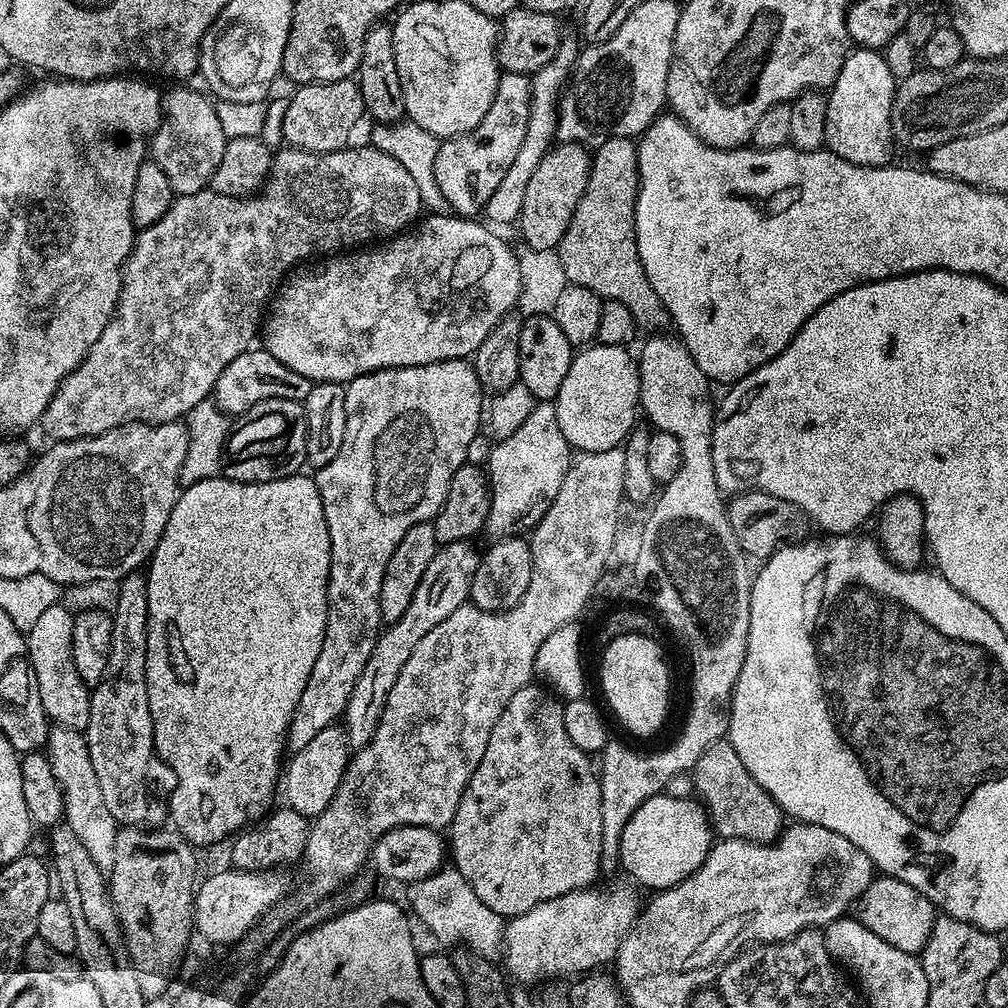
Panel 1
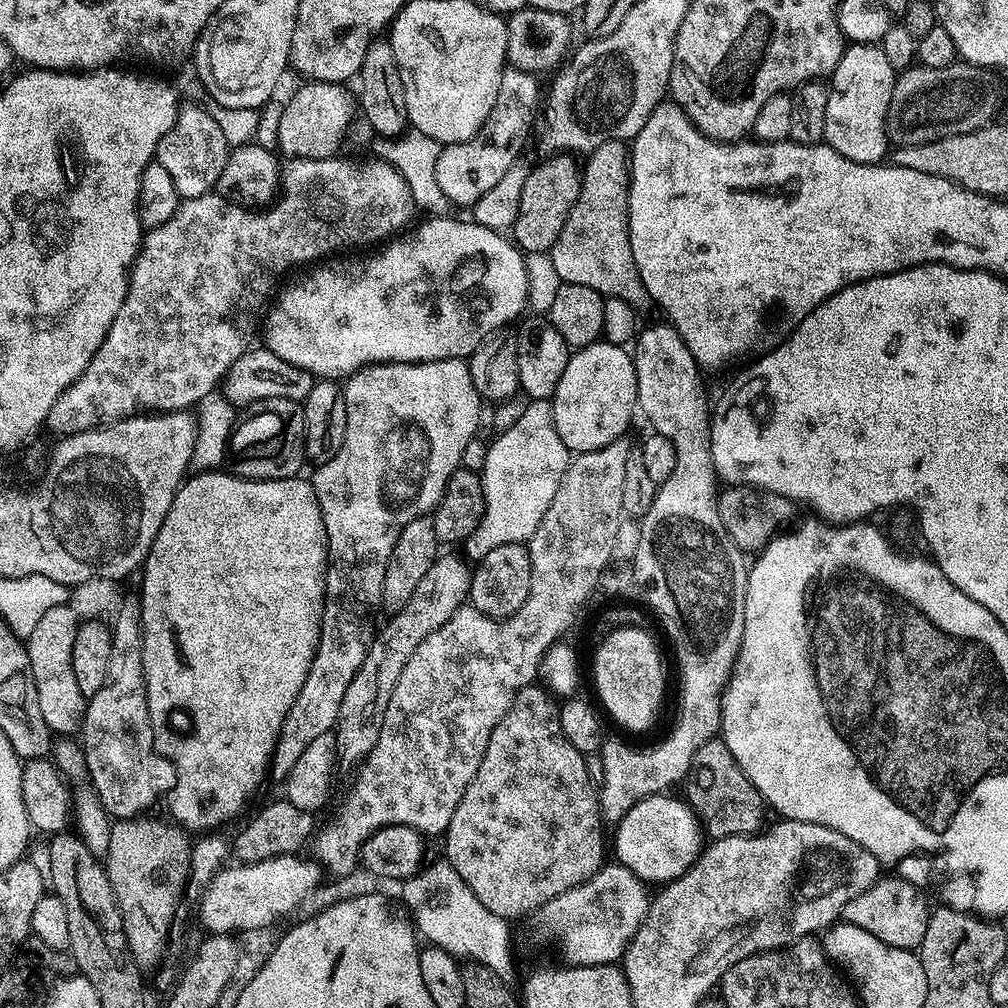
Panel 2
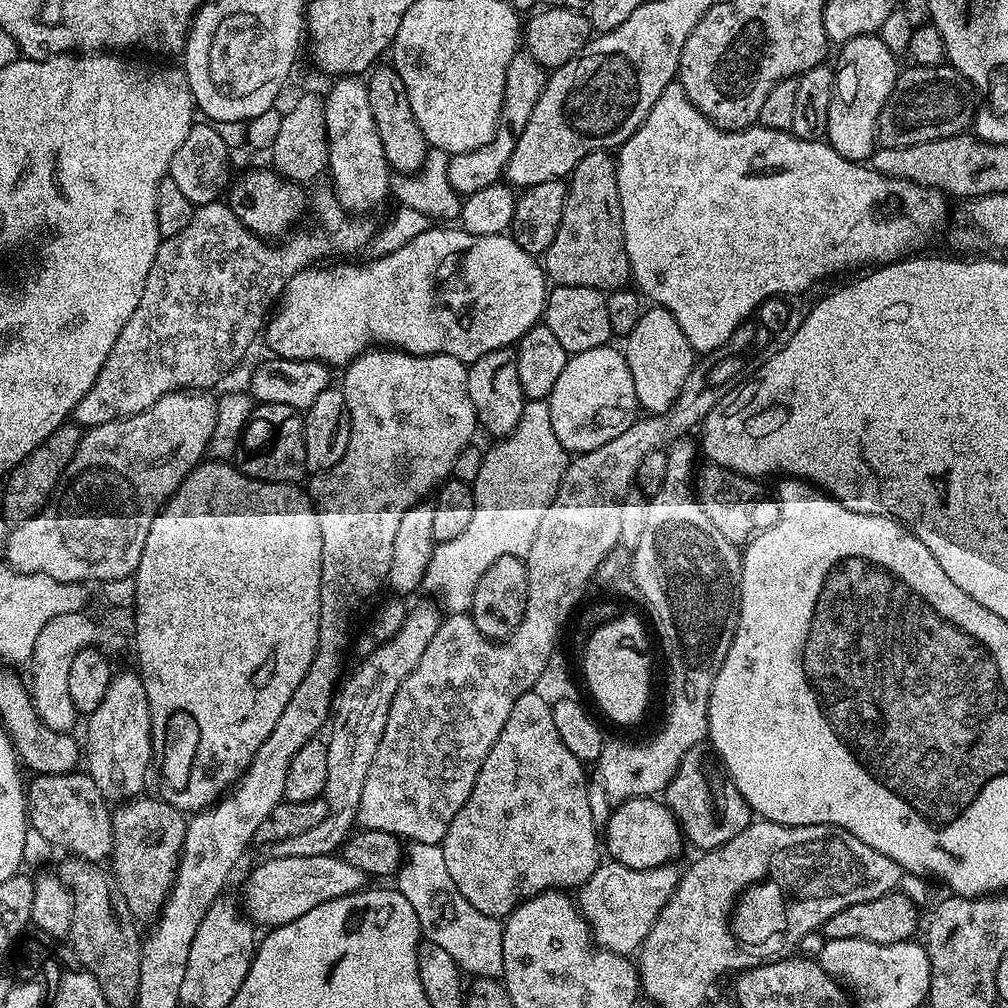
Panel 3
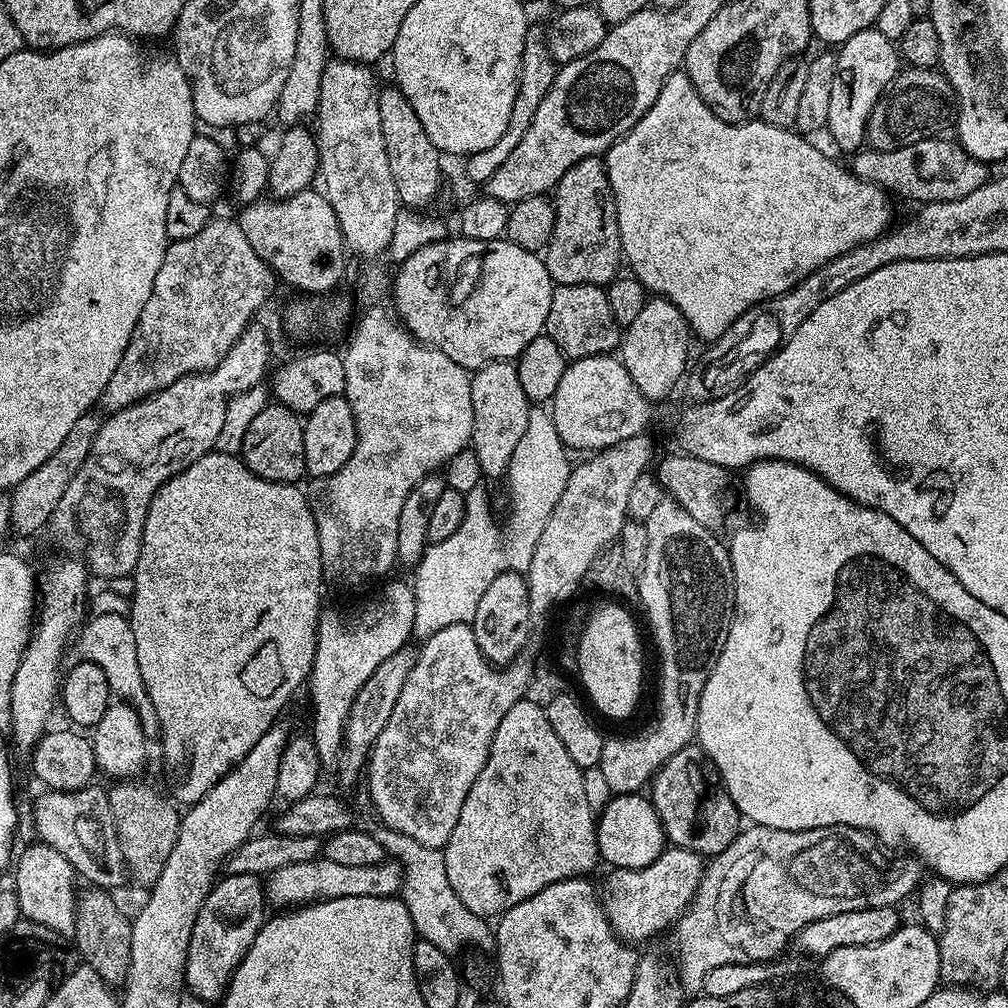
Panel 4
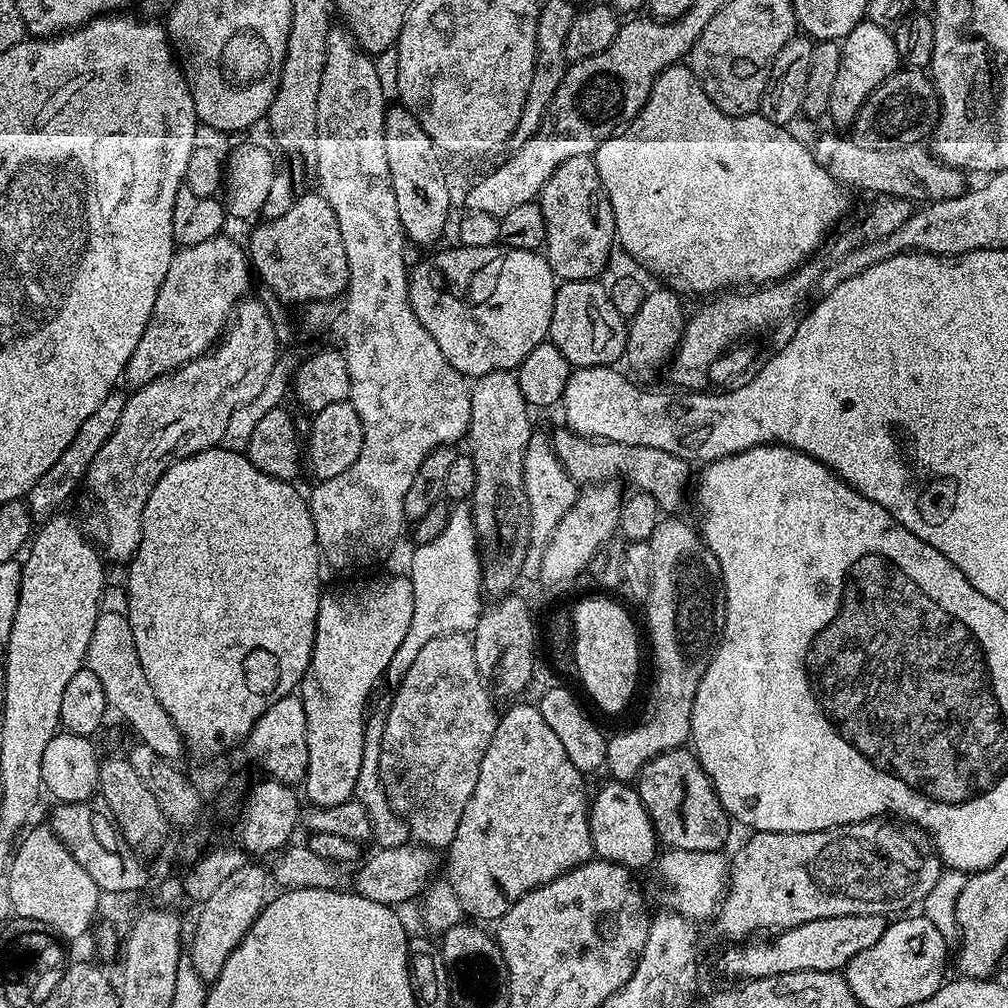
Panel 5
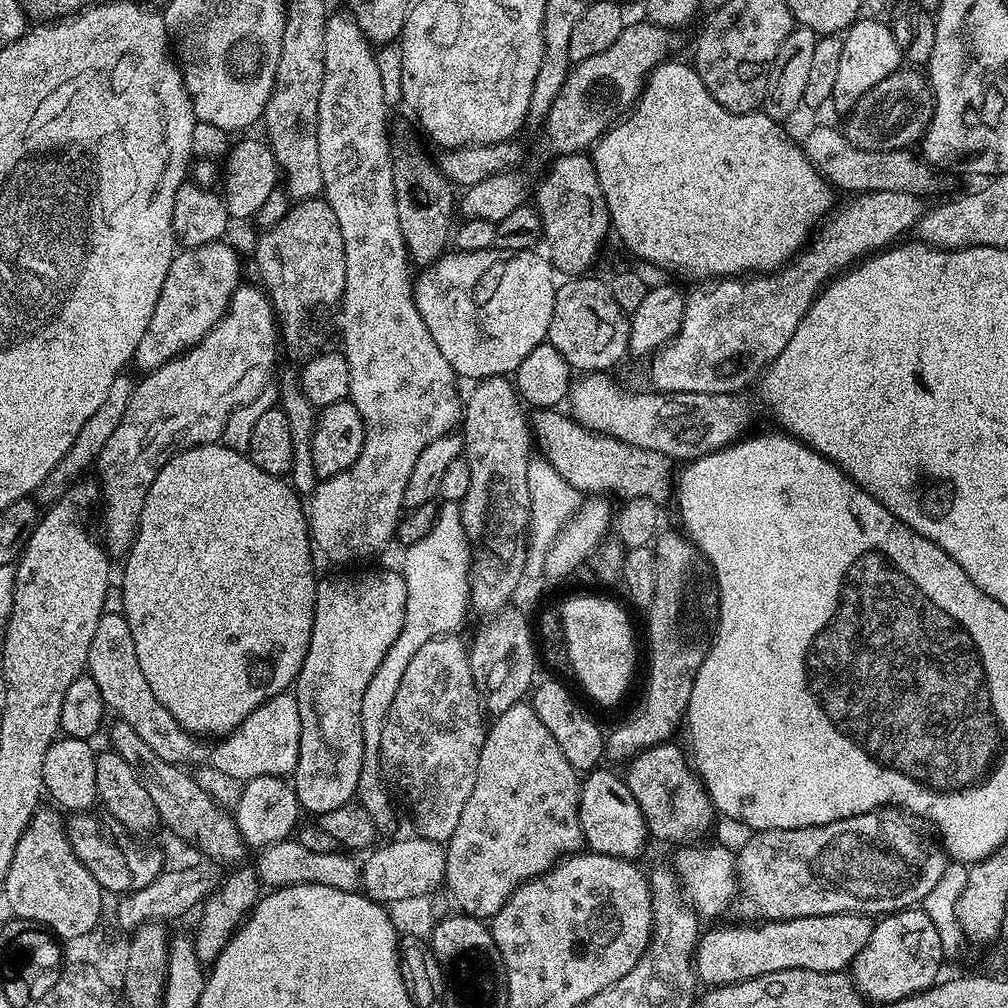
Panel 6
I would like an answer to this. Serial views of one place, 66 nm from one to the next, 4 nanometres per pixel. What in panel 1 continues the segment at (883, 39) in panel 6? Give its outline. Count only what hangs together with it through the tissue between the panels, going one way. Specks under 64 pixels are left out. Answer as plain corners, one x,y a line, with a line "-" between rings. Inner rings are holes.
857,47
849,51
846,62
827,93
827,151
863,168
882,168
889,163
894,149
892,139
892,103
898,81
886,66
883,51

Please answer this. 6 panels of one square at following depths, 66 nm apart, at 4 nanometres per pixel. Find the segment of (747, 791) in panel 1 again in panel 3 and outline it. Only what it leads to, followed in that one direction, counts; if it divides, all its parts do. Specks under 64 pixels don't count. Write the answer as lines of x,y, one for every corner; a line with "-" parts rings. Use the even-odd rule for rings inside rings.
705,742
690,746
674,774
674,778
662,793
663,803
668,805
668,809
676,816
676,821
680,823
681,833
689,845
700,848
701,853
712,852
718,846
730,842
730,838
738,838
742,830
751,824
754,819
752,807
742,798
740,791
734,786
734,782
728,779
727,775
719,774
712,780
712,760
714,764
714,753
711,743

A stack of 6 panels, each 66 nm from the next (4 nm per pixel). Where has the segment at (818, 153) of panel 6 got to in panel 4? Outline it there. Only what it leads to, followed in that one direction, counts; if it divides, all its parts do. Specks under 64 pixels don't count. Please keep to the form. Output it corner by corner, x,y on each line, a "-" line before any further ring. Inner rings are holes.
944,139
923,140
885,152
865,147
851,157
850,171
866,182
874,182
893,197
905,196
919,202
966,198
966,194
974,194
974,190
988,183
989,165
966,154
959,143

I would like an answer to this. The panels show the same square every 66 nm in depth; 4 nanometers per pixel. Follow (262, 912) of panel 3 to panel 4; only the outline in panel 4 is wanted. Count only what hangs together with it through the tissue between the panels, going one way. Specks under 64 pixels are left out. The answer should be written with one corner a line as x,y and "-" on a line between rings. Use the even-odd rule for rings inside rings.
317,858
310,862
298,862
294,866
282,866
271,872
266,880
266,896
276,910
291,910
297,906
315,904
317,900
396,896
403,882
404,869
392,858
386,858
374,866
342,866
342,862

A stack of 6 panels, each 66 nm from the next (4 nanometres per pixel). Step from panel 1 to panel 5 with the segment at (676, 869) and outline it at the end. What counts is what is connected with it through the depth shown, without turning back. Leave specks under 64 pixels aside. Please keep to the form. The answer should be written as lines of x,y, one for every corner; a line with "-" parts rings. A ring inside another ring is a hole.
609,779
591,797
588,806
588,821
592,835
592,847
595,855
623,868
637,870
655,861
658,856
658,841
652,819
648,816
642,798
631,783

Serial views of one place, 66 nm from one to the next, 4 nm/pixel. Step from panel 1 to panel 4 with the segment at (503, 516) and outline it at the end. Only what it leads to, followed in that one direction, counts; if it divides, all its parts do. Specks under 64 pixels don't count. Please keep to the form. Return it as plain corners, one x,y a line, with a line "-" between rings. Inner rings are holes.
536,406
528,413
526,434
518,442
510,458
506,473
508,488
512,491
512,517
504,524
504,532
492,517
488,496
483,487
477,487
465,495
466,514
462,526
446,538
446,542
429,544
424,557
415,565
416,609
414,610
414,633
427,638
446,630
446,626
471,624
478,601
486,594
486,586
494,582
500,572
526,574
530,562
534,562
534,546
546,530
546,522
558,502
574,467
568,461
569,449
565,448
551,415
543,407

